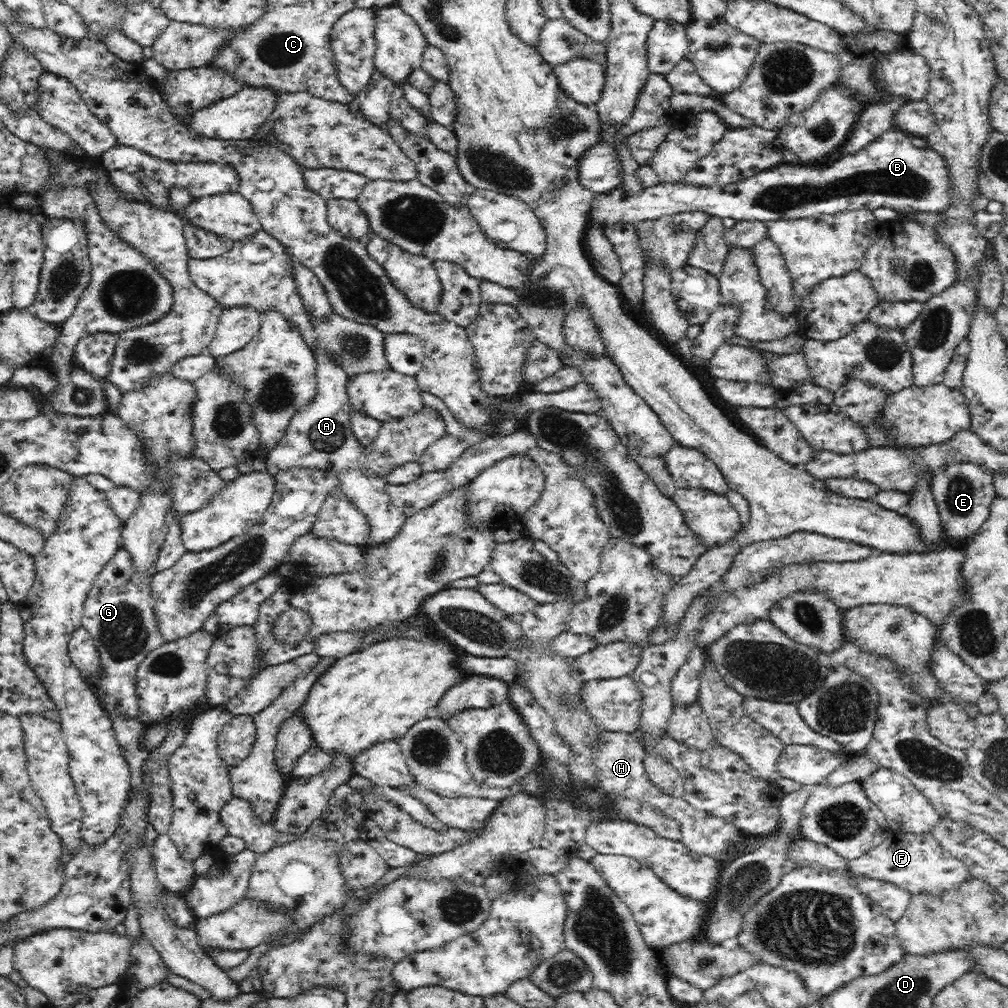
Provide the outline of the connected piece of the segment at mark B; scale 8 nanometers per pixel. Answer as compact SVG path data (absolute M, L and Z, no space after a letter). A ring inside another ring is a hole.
M892 126L886 133L869 142L853 153L846 153L832 166L816 168L808 164L788 164L782 162L776 167L756 173L744 180L727 185L696 186L686 182L659 182L657 185L642 188L638 192L628 191L623 186L616 186L606 192L593 192L587 210L589 224L599 224L604 228L620 225L635 225L638 222L656 218L674 218L675 214L685 210L698 209L717 217L730 217L737 221L771 221L791 218L818 216L820 213L834 214L848 209L891 208L901 214L918 211L946 213L948 208L964 204L966 208L978 212L988 206L990 199L982 191L973 193L972 197L962 197L956 192L956 184L952 177L951 164L934 147L916 147L903 130Z

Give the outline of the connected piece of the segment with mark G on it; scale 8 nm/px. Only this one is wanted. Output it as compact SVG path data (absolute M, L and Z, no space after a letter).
M126 547L120 548L94 579L90 592L84 601L81 616L81 625L94 639L94 644L99 652L99 662L106 673L104 691L108 693L108 698L105 700L107 700L108 705L119 706L123 712L133 718L136 716L136 669L151 650L158 648L165 641L162 627L160 627L159 612L156 611L154 595L152 595L152 579L153 574L150 569L136 567L136 561L132 559L131 552Z

